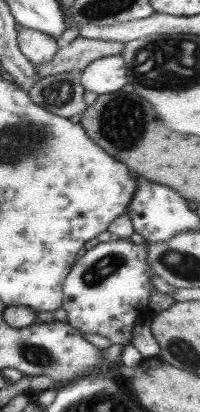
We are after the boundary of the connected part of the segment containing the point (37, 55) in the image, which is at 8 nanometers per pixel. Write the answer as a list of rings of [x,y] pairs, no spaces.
[[[35,29],[17,31],[17,46],[20,54],[33,66],[46,63],[56,54],[59,41]]]

